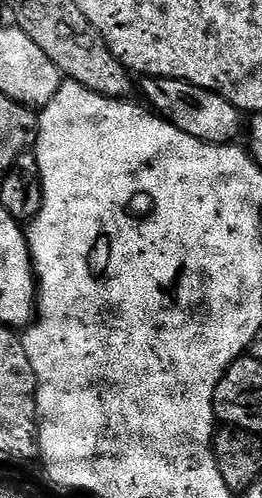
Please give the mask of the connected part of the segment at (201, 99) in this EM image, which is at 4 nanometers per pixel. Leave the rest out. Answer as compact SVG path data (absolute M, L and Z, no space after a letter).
M166 77L144 78L144 80L140 82L139 89L145 92L146 99L144 98L144 100L148 102L160 116L170 121L175 127L179 127L179 131L187 131L187 135L191 135L203 143L211 143L212 145L232 145L238 140L237 136L239 136L240 133L242 136L242 110L236 109L227 99L223 99L223 95L219 95L215 91L207 91L203 87L195 87L186 81L176 81L175 79L167 79Z

